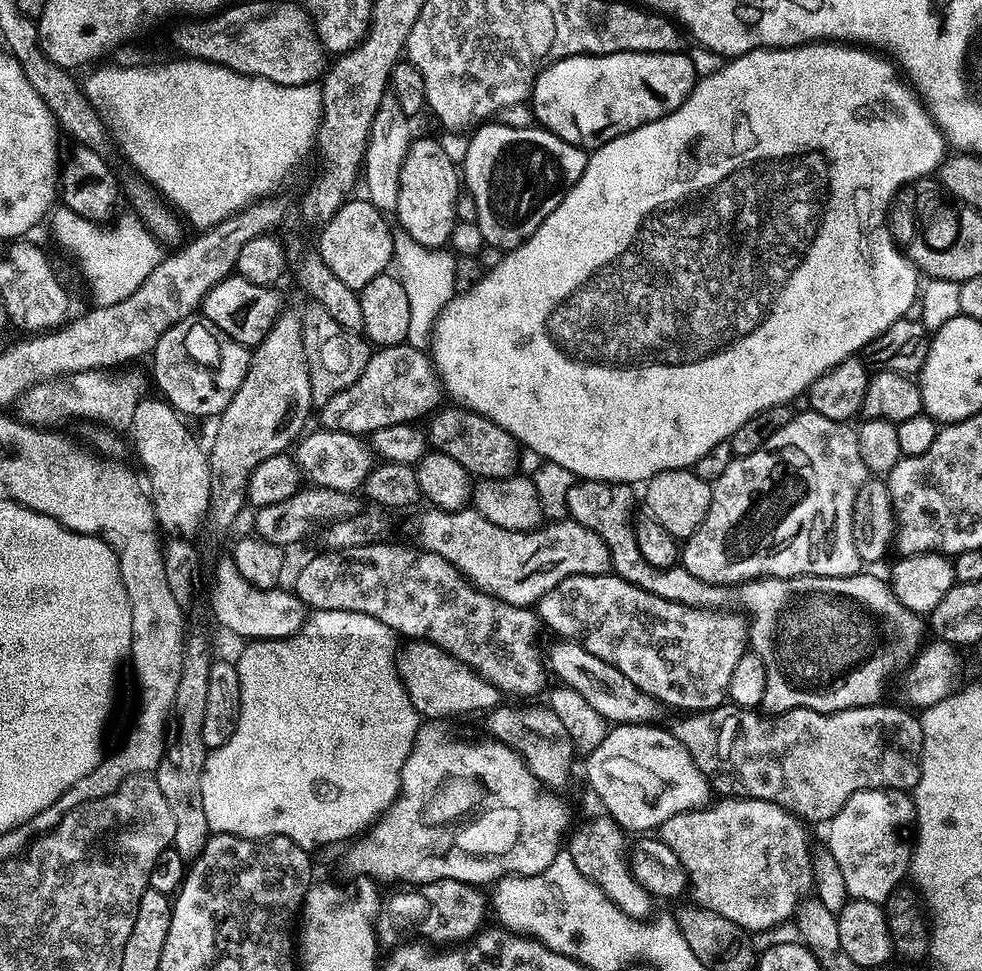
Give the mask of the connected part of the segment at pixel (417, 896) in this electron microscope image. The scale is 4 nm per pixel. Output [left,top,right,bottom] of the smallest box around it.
[396,880,486,944]

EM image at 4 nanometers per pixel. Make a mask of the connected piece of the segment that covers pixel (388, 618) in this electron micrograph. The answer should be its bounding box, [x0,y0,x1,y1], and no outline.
[294,542,546,696]

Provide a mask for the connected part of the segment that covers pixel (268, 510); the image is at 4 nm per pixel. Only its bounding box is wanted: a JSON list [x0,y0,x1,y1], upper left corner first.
[254,485,364,548]

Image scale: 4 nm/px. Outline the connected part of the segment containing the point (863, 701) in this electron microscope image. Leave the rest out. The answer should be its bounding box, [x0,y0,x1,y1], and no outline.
[739,570,926,714]

